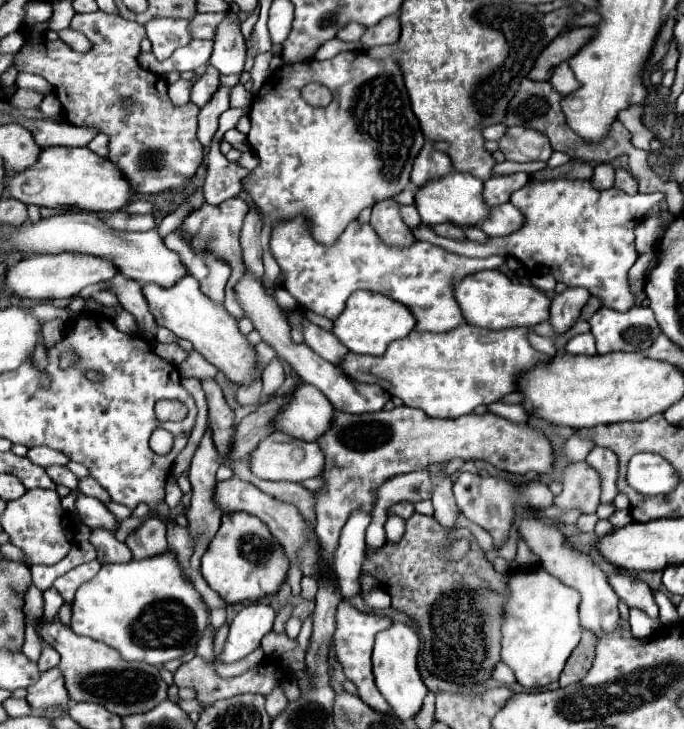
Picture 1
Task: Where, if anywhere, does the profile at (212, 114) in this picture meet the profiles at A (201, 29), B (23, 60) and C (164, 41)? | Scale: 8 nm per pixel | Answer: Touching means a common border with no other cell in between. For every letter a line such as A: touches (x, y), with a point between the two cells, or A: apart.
A: apart
B: touches (196, 130)
C: apart

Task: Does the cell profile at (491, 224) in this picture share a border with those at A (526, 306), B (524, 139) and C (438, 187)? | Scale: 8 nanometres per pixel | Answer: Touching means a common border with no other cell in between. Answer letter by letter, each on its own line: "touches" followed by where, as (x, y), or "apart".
A: apart
B: apart
C: touches (485, 218)

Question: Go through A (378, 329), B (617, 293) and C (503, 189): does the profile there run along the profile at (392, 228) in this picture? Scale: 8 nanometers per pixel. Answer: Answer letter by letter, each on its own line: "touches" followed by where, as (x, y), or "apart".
A: apart
B: touches (411, 233)
C: apart

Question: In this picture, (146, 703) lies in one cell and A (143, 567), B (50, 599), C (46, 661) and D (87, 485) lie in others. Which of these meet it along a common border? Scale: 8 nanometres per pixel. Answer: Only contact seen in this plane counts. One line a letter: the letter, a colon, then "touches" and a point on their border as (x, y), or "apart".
A: touches (112, 648)
B: touches (48, 621)
C: touches (54, 650)
D: apart

